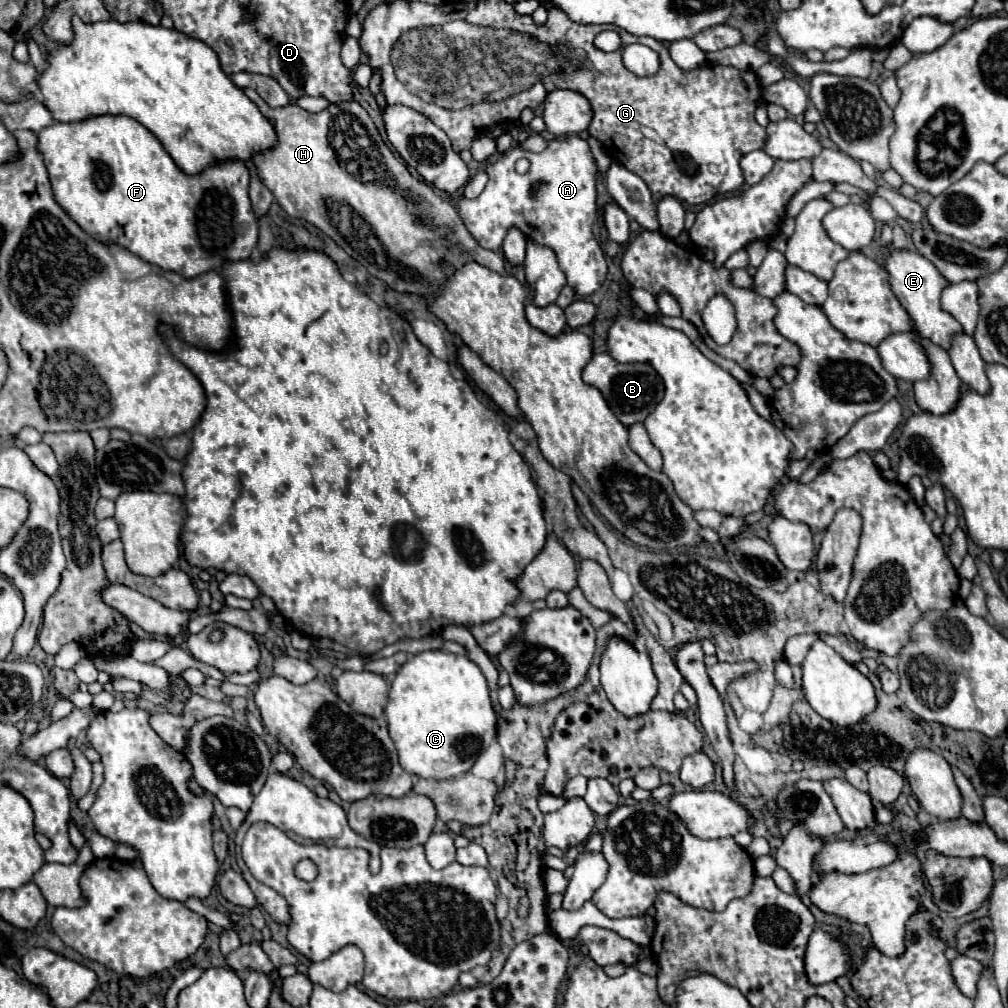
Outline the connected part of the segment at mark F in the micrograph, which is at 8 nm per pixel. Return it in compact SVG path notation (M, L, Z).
M113 114L89 116L81 122L55 122L37 134L37 152L43 156L45 166L49 170L55 200L61 204L61 208L65 208L65 212L69 212L69 216L73 216L73 220L77 220L77 224L81 224L81 228L85 228L85 232L93 232L93 236L101 236L101 240L121 244L123 248L127 248L135 256L143 258L149 264L163 268L163 270L173 270L185 278L193 278L193 276L199 276L203 272L217 268L217 264L221 264L221 260L225 260L225 256L229 256L229 260L245 260L245 256L251 256L253 248L257 246L257 216L253 212L253 206L251 206L251 200L247 194L251 172L243 160L215 162L215 164L207 166L203 172L189 176L175 162L171 162L171 156L165 152L161 142L145 126L141 126L137 120L123 116L123 114L119 114L119 116L113 116Z

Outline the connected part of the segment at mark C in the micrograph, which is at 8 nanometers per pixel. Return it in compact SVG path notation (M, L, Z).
M429 650L411 656L397 672L389 702L385 706L385 720L389 724L389 736L399 752L399 764L405 772L433 778L433 780L449 780L461 776L471 770L477 756L491 744L495 738L497 714L491 706L489 686L479 670L479 666L467 656L457 656L443 650Z

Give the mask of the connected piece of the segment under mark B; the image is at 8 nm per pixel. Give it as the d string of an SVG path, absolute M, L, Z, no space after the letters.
M607 352L593 354L589 364L583 368L583 382L595 386L603 394L607 406L623 426L643 422L665 394L663 380L651 364L619 364Z

